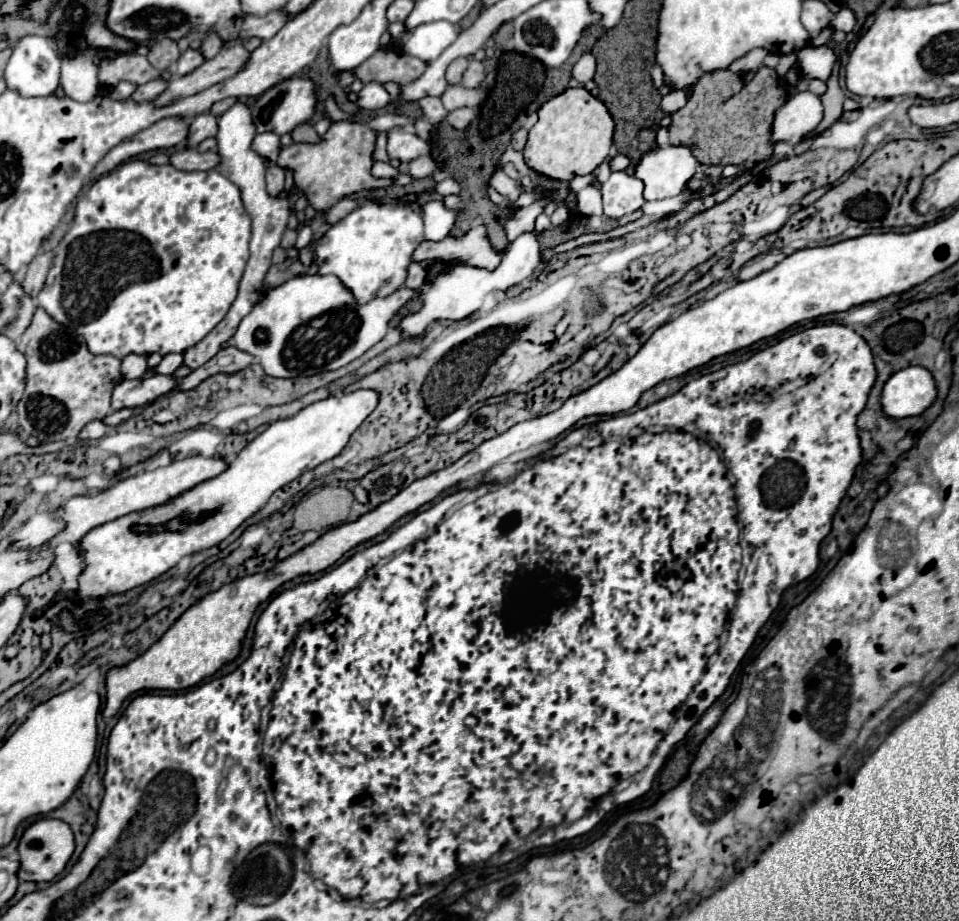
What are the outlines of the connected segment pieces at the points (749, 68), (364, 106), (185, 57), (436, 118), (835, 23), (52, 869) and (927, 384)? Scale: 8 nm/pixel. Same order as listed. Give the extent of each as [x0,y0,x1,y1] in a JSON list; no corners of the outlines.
[[729,50,767,72],[355,82,391,112],[177,48,205,76],[421,96,447,126],[828,8,857,32],[19,818,75,882],[881,366,937,418]]

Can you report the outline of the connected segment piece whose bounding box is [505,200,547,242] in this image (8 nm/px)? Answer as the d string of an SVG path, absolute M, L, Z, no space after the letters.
M537 200L537 202L533 202L531 206L513 212L513 214L505 220L505 230L507 230L509 242L513 242L513 240L515 240L519 234L523 234L523 232L533 232L535 218L543 212L545 204L547 204L545 200Z

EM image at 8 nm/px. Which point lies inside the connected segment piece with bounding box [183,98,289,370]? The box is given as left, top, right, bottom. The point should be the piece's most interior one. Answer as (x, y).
(269, 215)

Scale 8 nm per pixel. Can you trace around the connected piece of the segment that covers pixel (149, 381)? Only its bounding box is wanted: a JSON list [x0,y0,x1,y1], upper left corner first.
[111,376,177,410]

